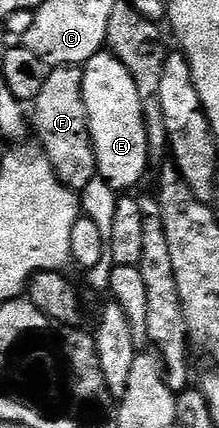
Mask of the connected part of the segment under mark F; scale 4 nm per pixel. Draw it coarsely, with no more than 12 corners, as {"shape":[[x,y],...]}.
{"shape":[[83,66],[49,70],[30,123],[60,184],[98,177]]}

